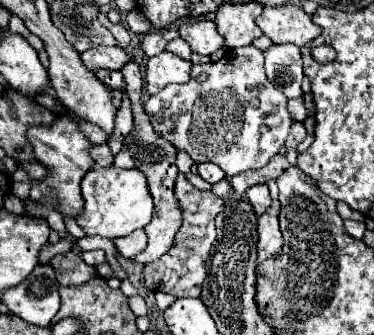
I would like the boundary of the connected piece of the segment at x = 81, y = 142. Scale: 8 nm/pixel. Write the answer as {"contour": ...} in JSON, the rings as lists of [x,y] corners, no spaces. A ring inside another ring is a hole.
{"contour":[[[58,115],[52,127],[30,127],[28,131],[28,141],[34,147],[36,159],[44,163],[50,169],[50,177],[42,179],[38,187],[32,187],[30,197],[34,201],[46,197],[48,193],[54,193],[60,199],[62,213],[64,215],[78,215],[82,211],[82,195],[80,195],[80,179],[90,171],[92,167],[92,157],[88,155],[90,141],[80,133],[74,115]]]}

